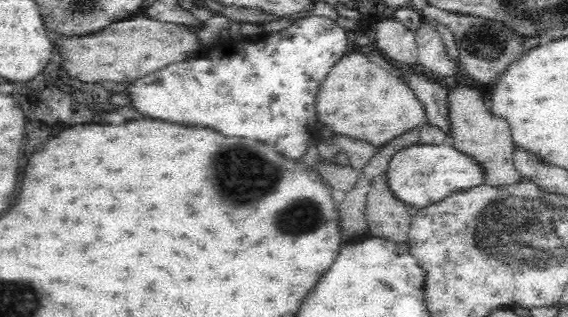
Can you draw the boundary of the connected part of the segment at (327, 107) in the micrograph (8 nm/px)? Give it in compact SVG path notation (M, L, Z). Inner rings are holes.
M354 52L342 56L325 76L325 80L317 86L318 93L315 98L315 115L318 124L327 126L336 137L345 137L353 141L365 142L378 148L387 144L411 126L426 122L423 105L415 96L411 88L402 80L391 75L391 72L368 59L367 54Z

